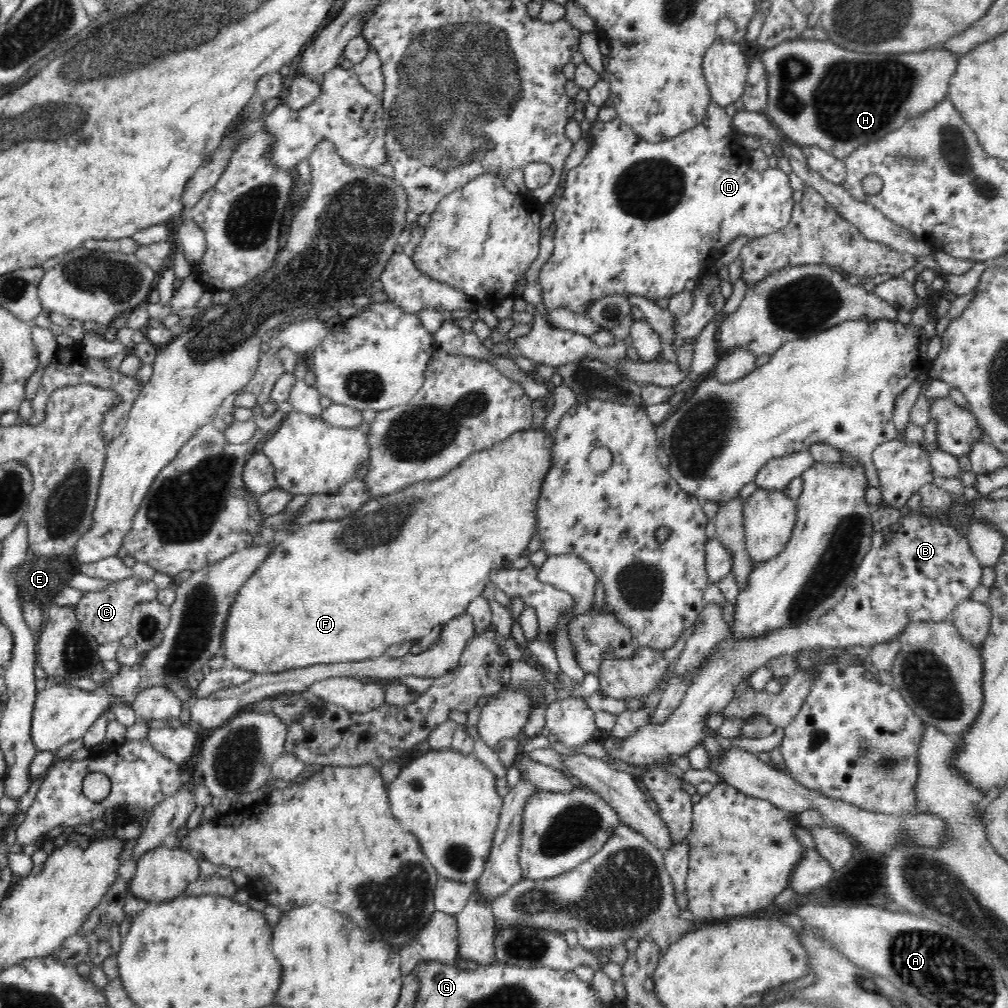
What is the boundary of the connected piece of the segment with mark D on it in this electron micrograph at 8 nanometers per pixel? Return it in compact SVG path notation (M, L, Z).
M711 103L708 106L706 117L694 125L694 128L687 129L686 132L670 138L670 140L652 143L638 136L631 126L626 122L616 118L612 121L596 121L590 125L591 149L587 152L582 162L573 169L570 169L565 176L565 191L560 202L554 211L554 253L542 266L539 273L541 282L541 296L546 309L567 308L570 312L587 315L588 302L598 300L610 295L622 293L636 294L656 302L660 298L669 298L679 292L691 292L700 283L709 268L714 266L723 251L730 242L734 242L738 236L746 238L758 238L776 232L784 228L790 222L794 204L798 198L794 198L796 193L790 187L788 174L778 167L768 167L763 172L752 169L749 165L748 150L738 144L736 140L736 130L732 128L731 118L726 114L724 108Z

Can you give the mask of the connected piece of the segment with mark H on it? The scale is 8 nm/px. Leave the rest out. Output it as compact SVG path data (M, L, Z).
M792 39L757 56L766 67L766 116L789 142L814 145L843 159L859 145L894 132L908 119L930 111L947 98L948 80L956 70L956 56L940 46L916 54L860 54L838 48L831 40Z

